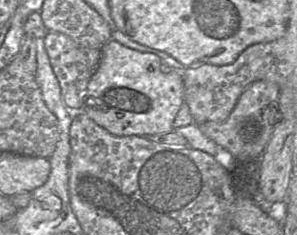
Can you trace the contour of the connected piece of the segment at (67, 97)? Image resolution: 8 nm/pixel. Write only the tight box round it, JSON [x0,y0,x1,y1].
[43,31,101,109]

